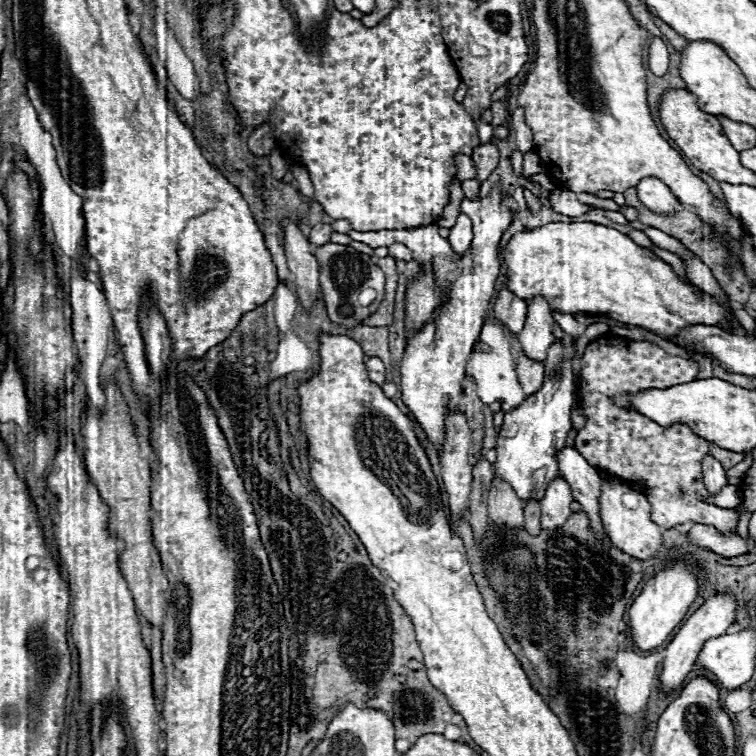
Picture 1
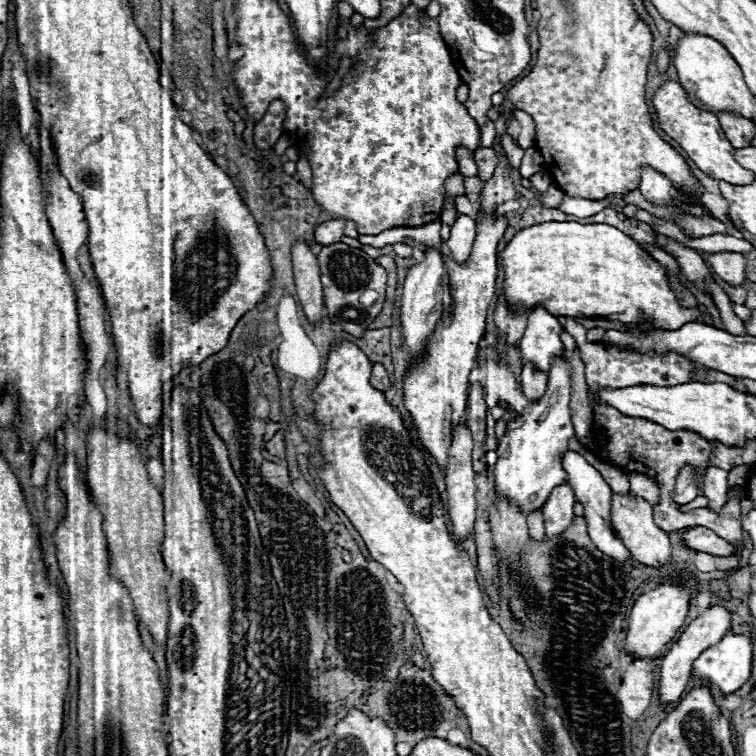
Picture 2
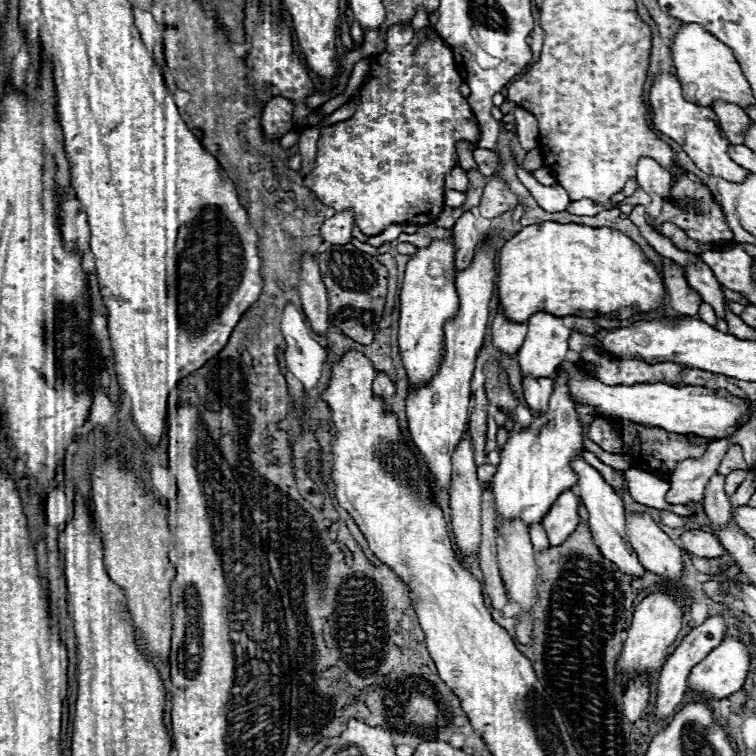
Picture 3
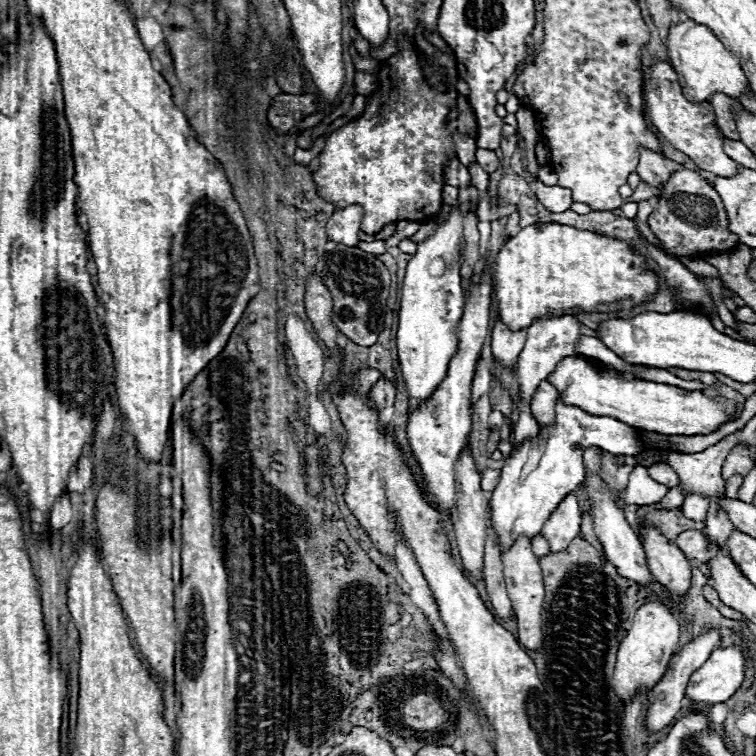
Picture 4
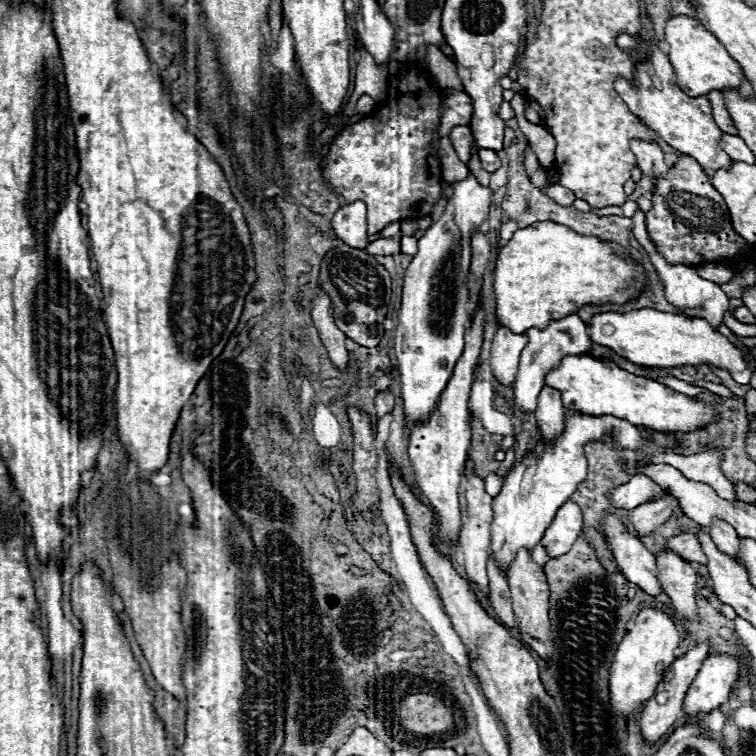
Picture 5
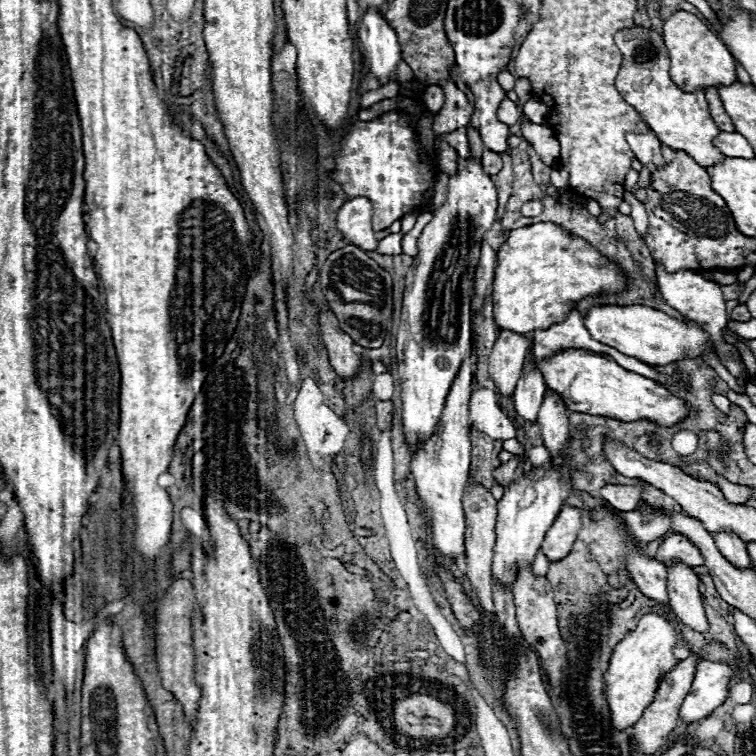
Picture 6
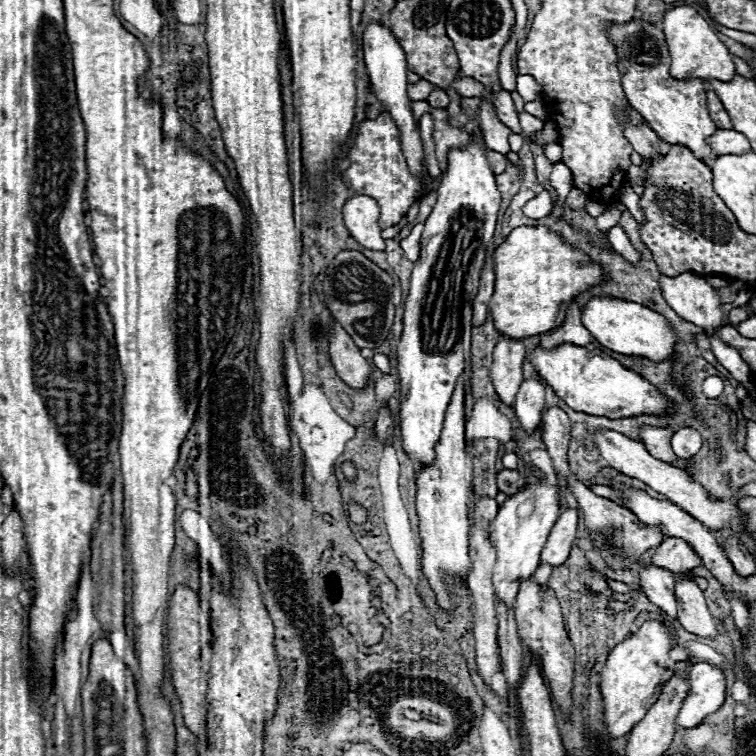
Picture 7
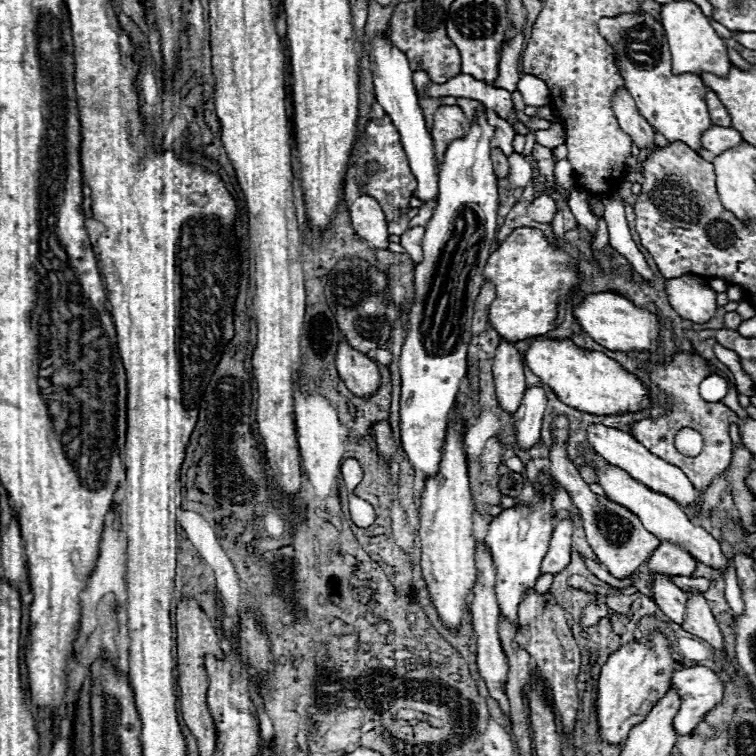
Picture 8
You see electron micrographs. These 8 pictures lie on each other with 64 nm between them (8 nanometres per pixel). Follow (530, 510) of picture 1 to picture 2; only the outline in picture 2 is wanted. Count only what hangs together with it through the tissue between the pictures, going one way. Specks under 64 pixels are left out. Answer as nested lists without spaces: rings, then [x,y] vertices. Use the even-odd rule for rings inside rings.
[[[532,512],[528,514],[528,530],[530,530],[530,538],[536,542],[542,542],[544,536],[544,522],[542,522],[542,512]]]

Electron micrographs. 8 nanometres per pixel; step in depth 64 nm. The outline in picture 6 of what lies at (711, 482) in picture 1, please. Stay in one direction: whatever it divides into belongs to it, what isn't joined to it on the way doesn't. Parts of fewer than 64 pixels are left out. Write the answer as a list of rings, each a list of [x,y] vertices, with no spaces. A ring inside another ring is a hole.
[[[716,532],[714,542],[718,550],[736,566],[736,568],[752,568],[752,560],[748,558],[746,542],[740,540],[734,532]]]

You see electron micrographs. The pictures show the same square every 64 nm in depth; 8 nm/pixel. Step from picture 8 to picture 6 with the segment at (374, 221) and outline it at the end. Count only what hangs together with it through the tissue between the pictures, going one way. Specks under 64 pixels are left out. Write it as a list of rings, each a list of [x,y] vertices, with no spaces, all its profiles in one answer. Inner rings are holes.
[[[364,196],[346,200],[338,210],[336,224],[342,230],[344,238],[362,250],[376,250],[378,238],[372,228],[372,202]]]

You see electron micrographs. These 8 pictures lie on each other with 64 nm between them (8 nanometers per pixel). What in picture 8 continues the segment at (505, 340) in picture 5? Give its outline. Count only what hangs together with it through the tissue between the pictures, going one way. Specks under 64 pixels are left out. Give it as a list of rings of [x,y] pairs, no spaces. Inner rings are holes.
[[[502,342],[498,346],[492,374],[496,382],[496,398],[500,408],[506,410],[508,414],[514,414],[524,398],[526,380],[524,380],[524,360],[512,344]]]

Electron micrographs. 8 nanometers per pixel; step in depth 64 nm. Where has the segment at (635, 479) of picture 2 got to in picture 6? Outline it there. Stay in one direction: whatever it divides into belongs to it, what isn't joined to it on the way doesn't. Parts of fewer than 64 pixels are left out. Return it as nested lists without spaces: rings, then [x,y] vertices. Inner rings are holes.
[[[604,486],[600,488],[600,496],[608,500],[616,510],[634,510],[638,500],[642,498],[642,488],[638,486]]]

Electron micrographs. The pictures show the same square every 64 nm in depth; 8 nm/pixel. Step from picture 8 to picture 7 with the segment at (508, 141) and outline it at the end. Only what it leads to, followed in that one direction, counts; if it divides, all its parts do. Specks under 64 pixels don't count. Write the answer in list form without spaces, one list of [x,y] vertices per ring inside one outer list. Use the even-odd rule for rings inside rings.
[[[482,102],[482,104],[480,104],[480,114],[478,114],[478,118],[480,118],[480,126],[482,126],[482,130],[484,130],[486,148],[496,150],[496,152],[500,152],[500,154],[508,154],[508,152],[510,152],[508,138],[510,138],[512,130],[496,118],[494,106],[488,104],[488,102]]]

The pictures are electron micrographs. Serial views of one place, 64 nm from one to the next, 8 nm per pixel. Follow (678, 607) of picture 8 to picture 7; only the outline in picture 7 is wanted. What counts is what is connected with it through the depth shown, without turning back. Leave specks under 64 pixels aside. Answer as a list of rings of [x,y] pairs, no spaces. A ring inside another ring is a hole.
[[[646,566],[640,572],[640,580],[642,592],[650,598],[650,602],[662,608],[668,616],[678,618],[678,602],[674,596],[674,574],[658,566]]]

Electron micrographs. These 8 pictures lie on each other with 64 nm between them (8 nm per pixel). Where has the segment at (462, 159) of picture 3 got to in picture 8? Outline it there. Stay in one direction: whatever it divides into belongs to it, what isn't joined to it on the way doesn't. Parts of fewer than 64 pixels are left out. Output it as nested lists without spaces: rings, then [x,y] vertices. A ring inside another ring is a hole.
[[[440,106],[434,114],[434,144],[436,144],[436,158],[442,164],[444,152],[448,144],[456,138],[464,138],[470,130],[470,122],[460,106]]]

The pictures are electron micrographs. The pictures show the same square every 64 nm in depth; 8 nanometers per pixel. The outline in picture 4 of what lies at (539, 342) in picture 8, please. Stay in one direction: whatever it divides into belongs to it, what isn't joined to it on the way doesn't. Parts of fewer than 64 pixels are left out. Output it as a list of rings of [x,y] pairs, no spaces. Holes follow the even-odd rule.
[[[568,356],[564,358],[556,370],[548,376],[548,380],[560,392],[560,398],[568,406],[582,408],[588,414],[596,416],[612,416],[640,430],[652,430],[658,434],[710,434],[730,420],[734,406],[724,398],[708,398],[700,390],[682,390],[678,386],[668,386],[660,382],[648,382],[640,378],[626,380],[620,374],[610,374],[602,364],[586,358],[586,356]]]

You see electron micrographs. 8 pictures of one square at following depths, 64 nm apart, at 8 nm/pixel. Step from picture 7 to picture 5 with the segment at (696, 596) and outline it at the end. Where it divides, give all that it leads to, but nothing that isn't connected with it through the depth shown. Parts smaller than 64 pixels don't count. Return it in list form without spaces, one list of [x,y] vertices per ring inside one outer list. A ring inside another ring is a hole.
[[[658,552],[656,562],[660,568],[660,584],[670,596],[674,610],[686,620],[698,620],[696,606],[696,570],[674,552]]]

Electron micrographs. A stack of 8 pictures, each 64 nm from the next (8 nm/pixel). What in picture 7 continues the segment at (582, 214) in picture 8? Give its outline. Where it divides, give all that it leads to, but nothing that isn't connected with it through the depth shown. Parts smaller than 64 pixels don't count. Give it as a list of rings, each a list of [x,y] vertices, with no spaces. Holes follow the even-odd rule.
[[[572,190],[566,198],[566,204],[570,206],[570,210],[578,210],[578,212],[586,212],[586,204],[588,204],[588,196],[582,190]]]

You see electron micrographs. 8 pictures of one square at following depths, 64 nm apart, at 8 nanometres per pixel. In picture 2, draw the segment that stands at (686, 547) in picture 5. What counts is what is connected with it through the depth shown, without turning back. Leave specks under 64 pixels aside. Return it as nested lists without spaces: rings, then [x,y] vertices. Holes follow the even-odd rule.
[[[694,526],[688,532],[684,532],[682,540],[688,548],[692,548],[696,552],[706,552],[712,556],[732,556],[736,552],[736,548],[732,544],[728,544],[726,540],[716,536],[712,530],[702,528],[702,526]]]

